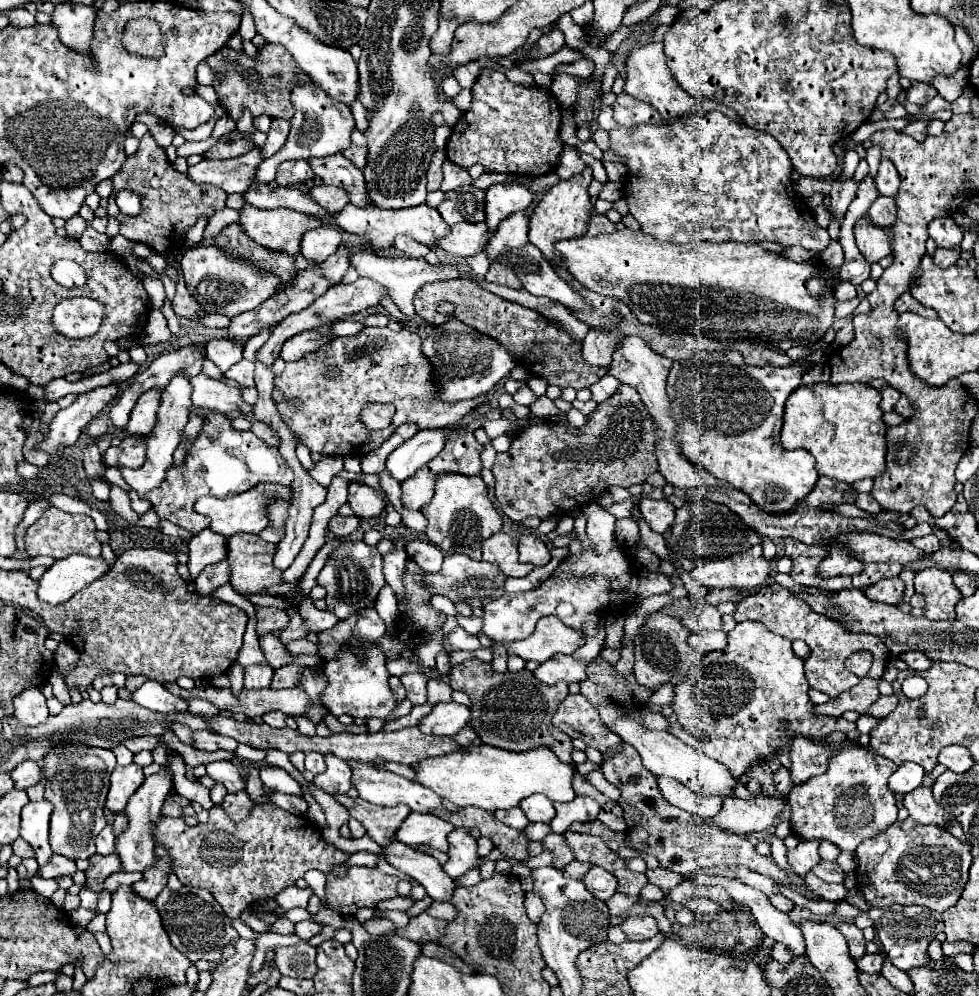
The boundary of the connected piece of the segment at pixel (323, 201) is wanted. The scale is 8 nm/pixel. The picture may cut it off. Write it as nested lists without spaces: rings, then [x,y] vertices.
[[[322,184],[322,186],[314,186],[310,192],[312,192],[312,198],[328,212],[338,212],[348,204],[348,192],[336,188],[336,186]]]

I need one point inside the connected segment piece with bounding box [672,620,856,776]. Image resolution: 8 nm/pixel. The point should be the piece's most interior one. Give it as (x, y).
(735, 698)

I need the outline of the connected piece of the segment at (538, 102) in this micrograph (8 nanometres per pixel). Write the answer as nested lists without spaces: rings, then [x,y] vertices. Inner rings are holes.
[[[484,68],[476,84],[472,86],[472,94],[474,98],[472,98],[470,110],[466,110],[460,116],[446,144],[446,156],[450,162],[462,168],[470,168],[472,164],[482,164],[484,172],[510,172],[510,174],[528,176],[528,178],[544,176],[558,168],[558,160],[564,150],[564,142],[560,140],[562,114],[560,114],[558,100],[550,94],[550,90],[538,88],[538,86],[526,88],[526,86],[514,84],[504,76],[502,70]]]

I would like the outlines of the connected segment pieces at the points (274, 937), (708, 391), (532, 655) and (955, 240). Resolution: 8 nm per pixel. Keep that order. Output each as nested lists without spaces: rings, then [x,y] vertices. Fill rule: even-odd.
[[[264,933],[259,934],[257,938],[256,952],[252,960],[252,966],[250,967],[251,975],[261,970],[267,951],[275,950],[282,946],[294,946],[303,941],[296,934],[281,935],[277,933]]]
[[[698,352],[690,360],[674,362],[668,374],[668,400],[670,400],[670,414],[676,422],[676,436],[674,440],[680,446],[682,456],[692,460],[694,464],[702,466],[712,476],[732,484],[736,490],[746,492],[762,510],[766,512],[788,512],[802,500],[816,484],[818,472],[814,468],[814,458],[808,450],[784,450],[780,446],[780,430],[782,430],[782,416],[784,404],[788,394],[800,386],[800,378],[804,374],[802,366],[788,366],[788,368],[756,368],[748,366],[742,360],[740,352]],[[738,402],[738,426],[722,426],[722,414],[728,410],[732,412],[734,404]],[[706,410],[712,410],[712,418],[706,418]]]
[[[544,616],[528,638],[500,644],[508,650],[508,654],[542,664],[556,654],[572,654],[584,644],[584,634],[564,626],[556,616]]]
[[[950,216],[948,218],[934,218],[928,224],[928,234],[942,248],[952,248],[962,242],[962,230],[954,224],[954,220]]]

